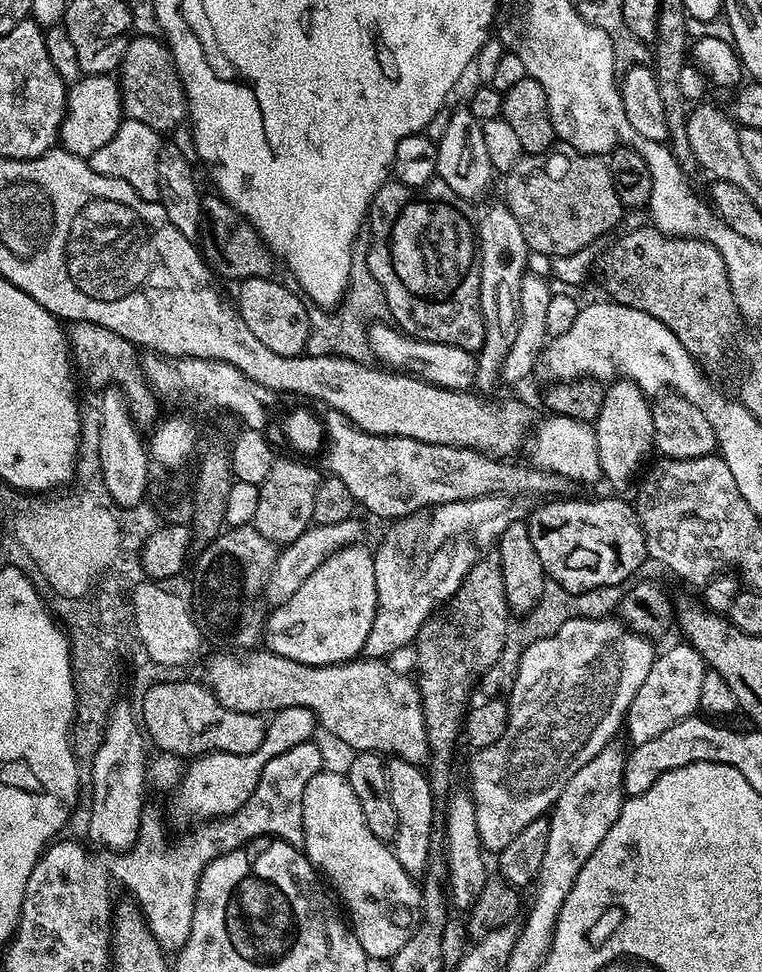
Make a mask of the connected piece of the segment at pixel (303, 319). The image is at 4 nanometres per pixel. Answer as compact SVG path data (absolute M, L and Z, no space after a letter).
M267 276L241 280L238 288L240 293L237 294L236 300L234 299L235 307L242 322L250 326L250 334L254 334L254 338L258 338L262 346L274 350L274 354L283 356L299 356L309 347L313 323L309 305L302 299L299 291L291 292L286 285L279 284L276 278Z

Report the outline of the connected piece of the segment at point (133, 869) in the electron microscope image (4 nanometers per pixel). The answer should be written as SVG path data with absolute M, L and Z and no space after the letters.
M309 742L302 746L294 746L294 750L286 750L286 754L278 754L278 758L270 758L262 770L262 778L258 778L258 786L254 786L254 794L250 794L250 802L239 808L233 816L226 816L203 825L204 828L185 848L171 848L164 837L164 824L156 816L145 815L140 826L140 835L136 843L127 849L119 858L114 874L115 879L128 880L131 899L140 905L140 912L146 918L158 946L165 953L176 954L186 946L192 930L194 906L196 905L196 881L200 879L204 867L214 858L224 852L233 852L254 840L261 838L275 838L285 840L288 844L297 846L304 842L304 823L302 822L302 790L306 790L306 782L314 778L325 767L324 756L316 742Z

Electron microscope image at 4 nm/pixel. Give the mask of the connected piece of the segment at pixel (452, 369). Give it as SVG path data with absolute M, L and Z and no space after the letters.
M377 322L368 329L368 352L376 355L381 365L389 370L399 370L417 376L427 384L467 392L476 382L475 355L458 346L435 344L429 340L416 340L388 322Z

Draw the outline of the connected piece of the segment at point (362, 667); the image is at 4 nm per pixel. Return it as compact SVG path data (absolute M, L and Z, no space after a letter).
M220 650L207 657L208 677L206 683L212 692L230 710L238 710L242 714L271 714L286 706L306 706L316 715L317 725L324 728L336 740L341 740L353 753L375 752L391 754L399 760L411 764L427 765L429 751L426 722L423 720L423 702L417 688L417 681L410 675L403 676L395 672L390 663L383 659L357 658L343 664L326 664L323 668L315 668L313 664L294 662L290 658L282 658L267 650L252 650L241 654L231 650Z

